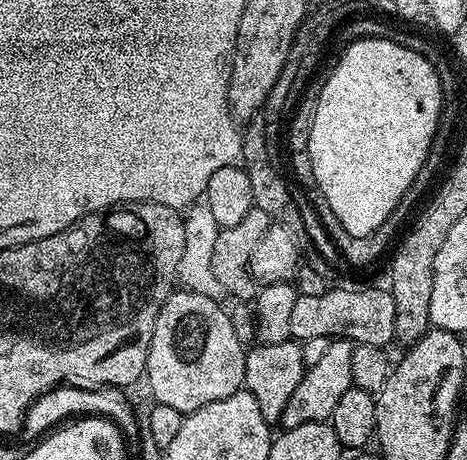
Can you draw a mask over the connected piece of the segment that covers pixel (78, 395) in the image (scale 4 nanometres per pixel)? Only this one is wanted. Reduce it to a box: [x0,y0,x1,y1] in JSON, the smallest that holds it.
[20,384,140,442]

